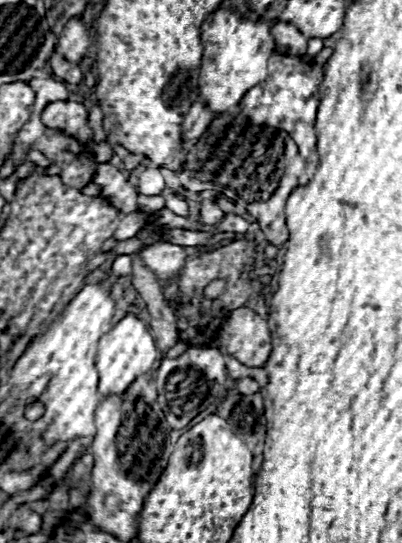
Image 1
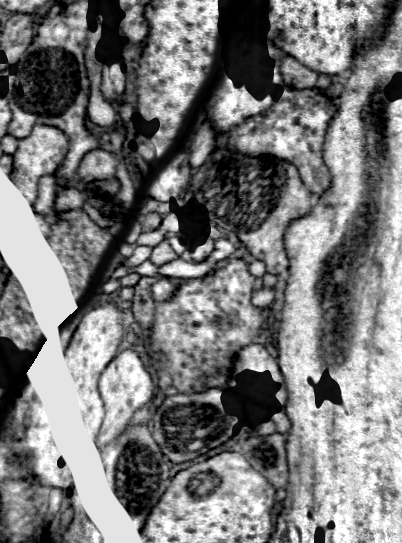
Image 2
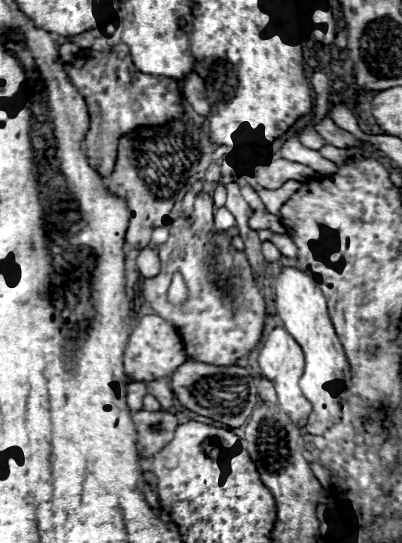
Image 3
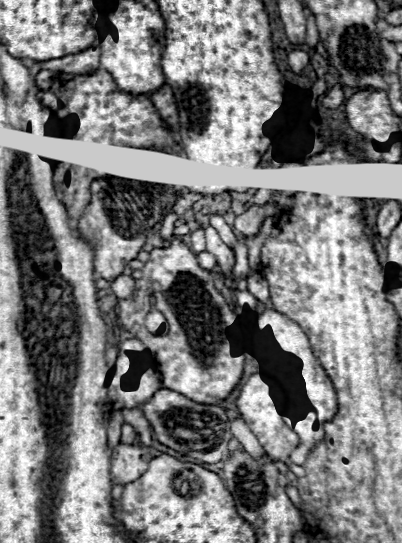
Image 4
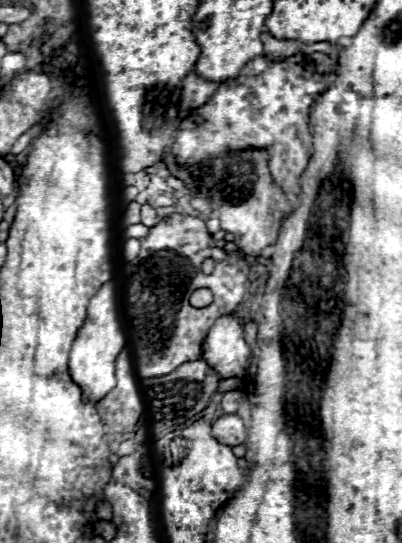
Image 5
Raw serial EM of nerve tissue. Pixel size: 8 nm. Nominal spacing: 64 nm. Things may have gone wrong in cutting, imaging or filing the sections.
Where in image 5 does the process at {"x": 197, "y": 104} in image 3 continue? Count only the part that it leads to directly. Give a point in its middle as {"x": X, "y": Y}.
{"x": 196, "y": 94}

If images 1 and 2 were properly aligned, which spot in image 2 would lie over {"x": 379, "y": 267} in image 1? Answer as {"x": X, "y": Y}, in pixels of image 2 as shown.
{"x": 382, "y": 304}

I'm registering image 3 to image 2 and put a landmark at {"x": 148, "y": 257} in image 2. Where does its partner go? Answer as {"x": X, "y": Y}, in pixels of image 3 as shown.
{"x": 250, "y": 207}

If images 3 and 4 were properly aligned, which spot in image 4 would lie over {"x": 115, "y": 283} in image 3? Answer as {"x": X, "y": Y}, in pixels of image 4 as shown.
{"x": 93, "y": 309}

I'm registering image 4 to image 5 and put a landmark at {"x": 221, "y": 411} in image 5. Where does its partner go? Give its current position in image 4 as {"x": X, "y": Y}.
{"x": 134, "y": 445}

